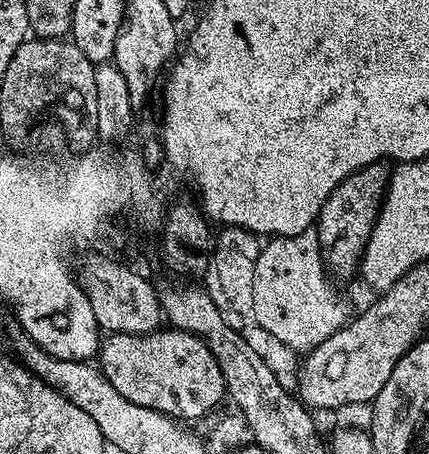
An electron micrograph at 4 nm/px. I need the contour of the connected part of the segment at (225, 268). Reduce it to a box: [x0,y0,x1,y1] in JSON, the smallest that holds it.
[202,227,267,351]

